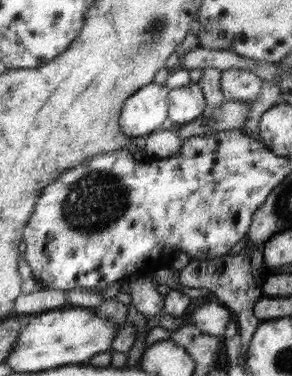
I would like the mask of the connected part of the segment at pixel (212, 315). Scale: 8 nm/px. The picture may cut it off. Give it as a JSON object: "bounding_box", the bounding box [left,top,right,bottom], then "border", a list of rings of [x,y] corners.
{"bounding_box":[189,299,233,337],"border":[[[216,299],[203,302],[189,313],[191,324],[195,324],[201,332],[215,337],[220,337],[229,320],[233,319],[229,310]]]}

